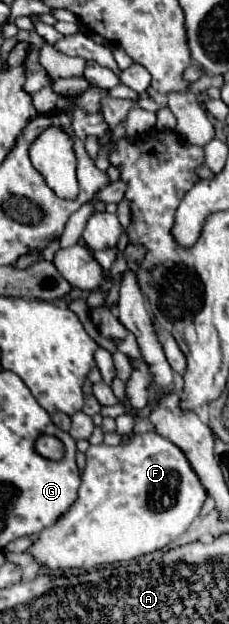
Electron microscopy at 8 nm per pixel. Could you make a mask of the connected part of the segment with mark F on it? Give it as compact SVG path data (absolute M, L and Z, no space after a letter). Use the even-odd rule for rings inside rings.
M156 431L134 433L116 447L106 443L90 445L86 451L86 467L80 477L82 485L76 503L54 525L42 529L38 539L28 547L28 553L34 557L34 561L52 571L89 571L106 563L130 561L140 555L164 549L170 541L180 537L200 515L200 507L208 497L184 453Z

